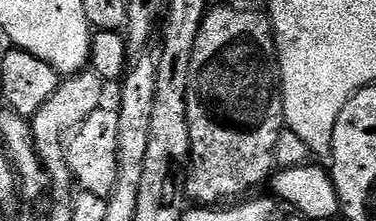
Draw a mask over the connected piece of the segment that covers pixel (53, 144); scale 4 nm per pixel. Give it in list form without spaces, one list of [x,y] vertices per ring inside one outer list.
[[[93,70],[77,72],[74,76],[60,79],[57,90],[51,95],[49,102],[45,102],[45,106],[41,106],[41,110],[37,110],[37,114],[30,117],[29,123],[33,130],[33,138],[39,147],[40,157],[54,191],[56,188],[57,191],[63,192],[73,184],[71,169],[67,167],[67,144],[65,136],[63,140],[63,131],[66,128],[78,129],[85,122],[85,118],[89,118],[89,114],[104,107],[103,87],[105,87],[103,77]]]

